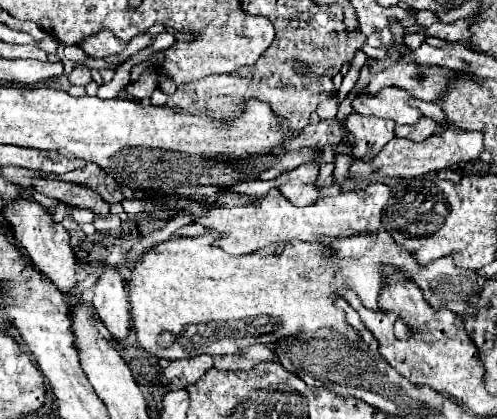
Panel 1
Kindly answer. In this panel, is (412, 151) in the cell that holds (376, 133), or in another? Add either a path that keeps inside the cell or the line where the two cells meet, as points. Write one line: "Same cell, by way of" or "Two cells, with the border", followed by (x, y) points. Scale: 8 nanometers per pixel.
Two cells, with the border (353, 158), (372, 160), (380, 154), (385, 144), (388, 144), (396, 137)

